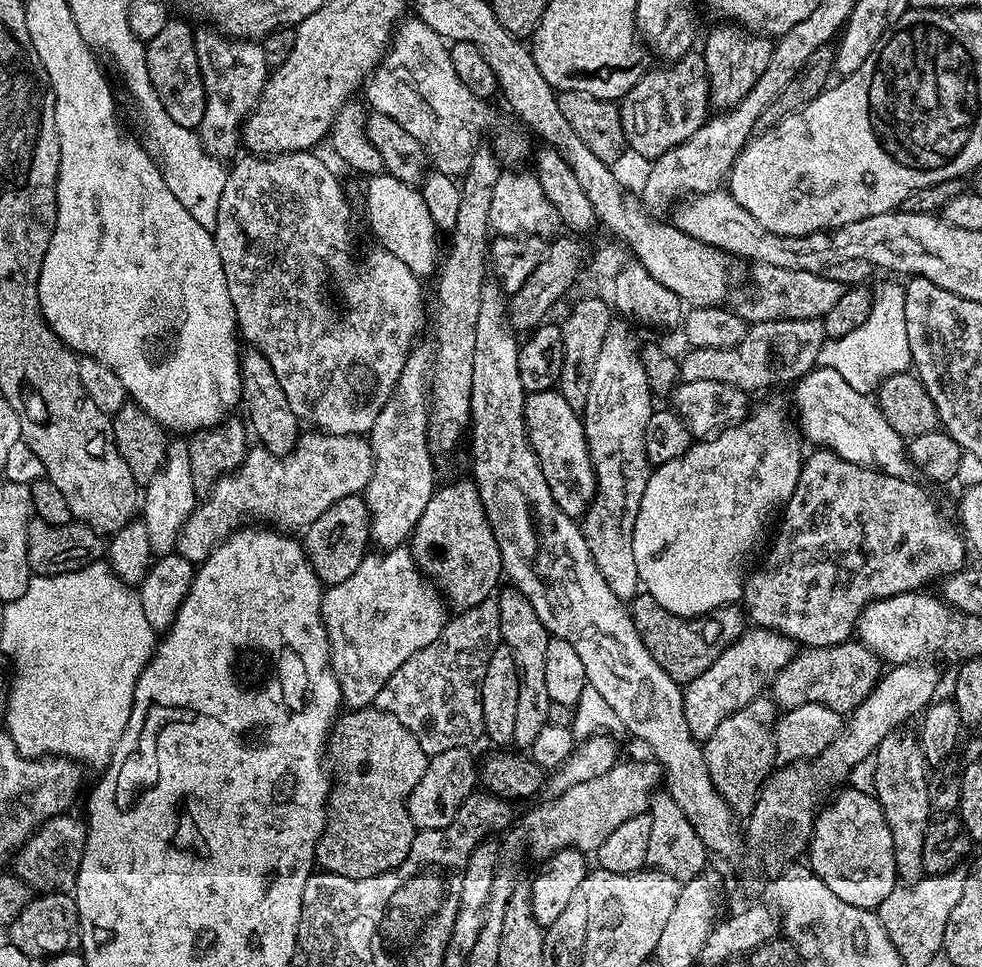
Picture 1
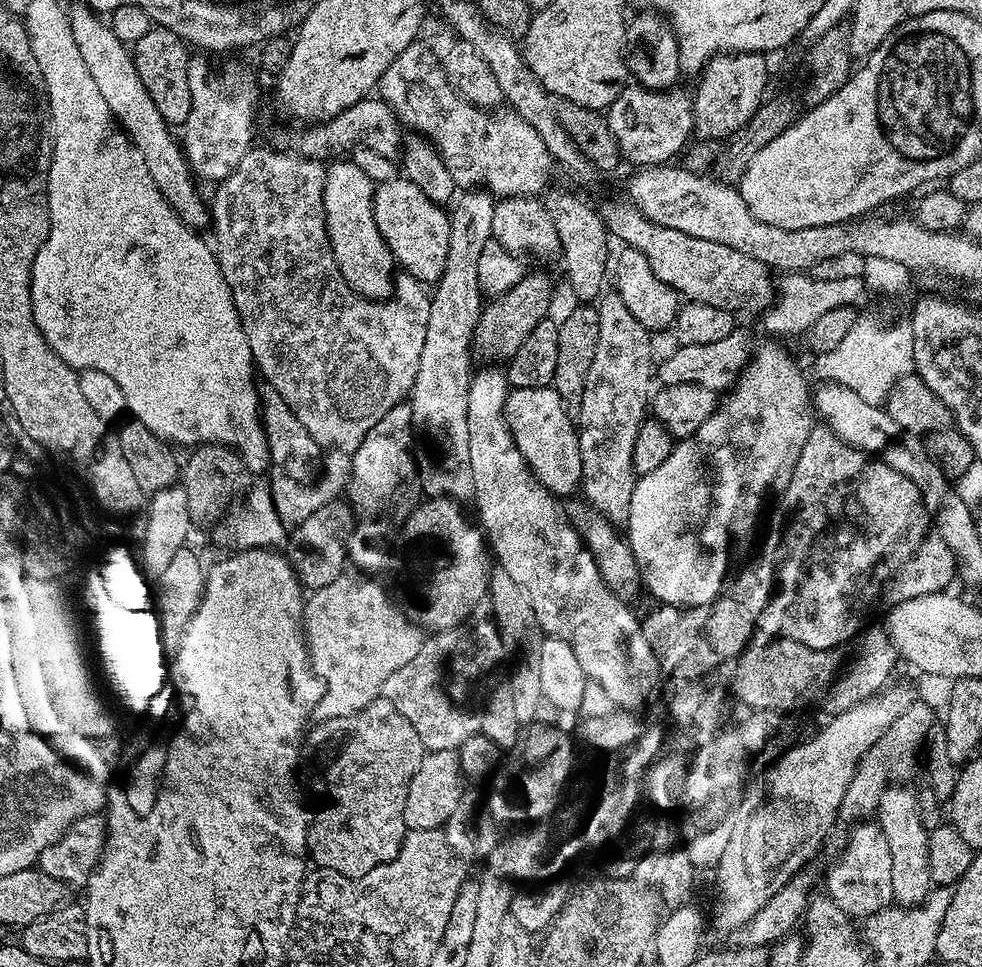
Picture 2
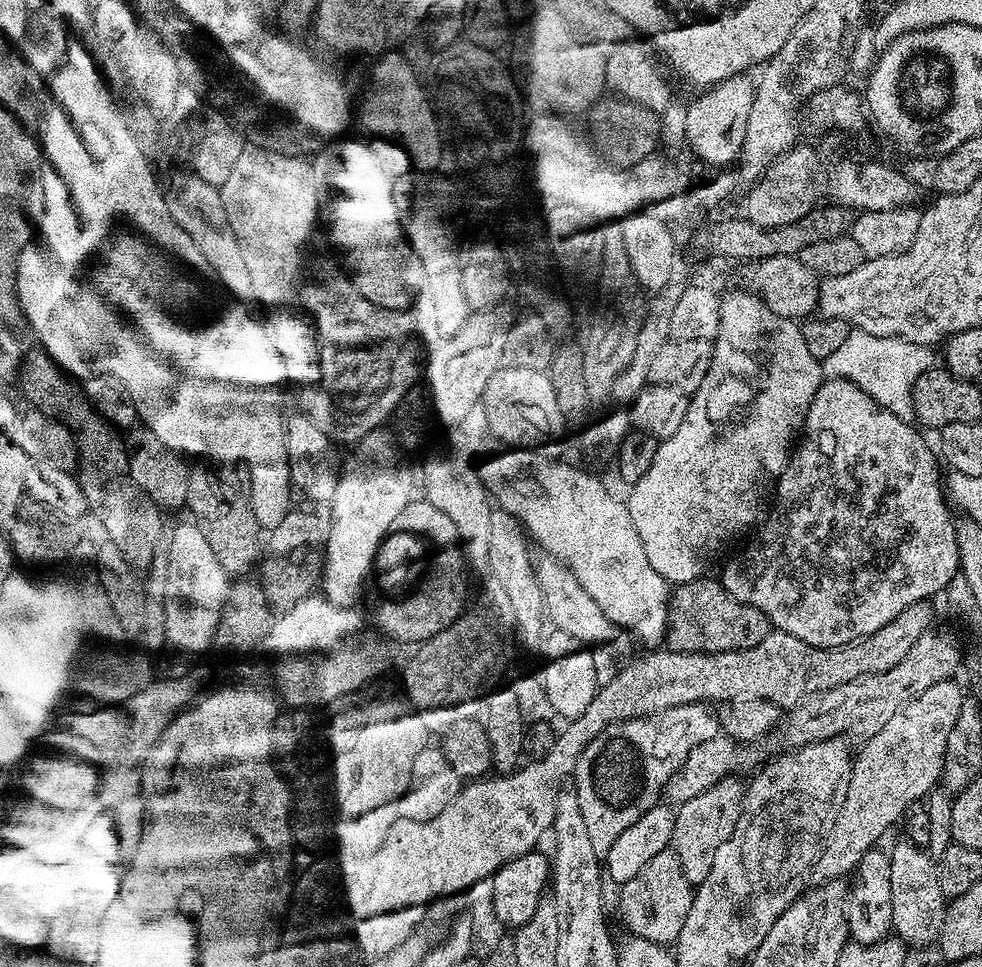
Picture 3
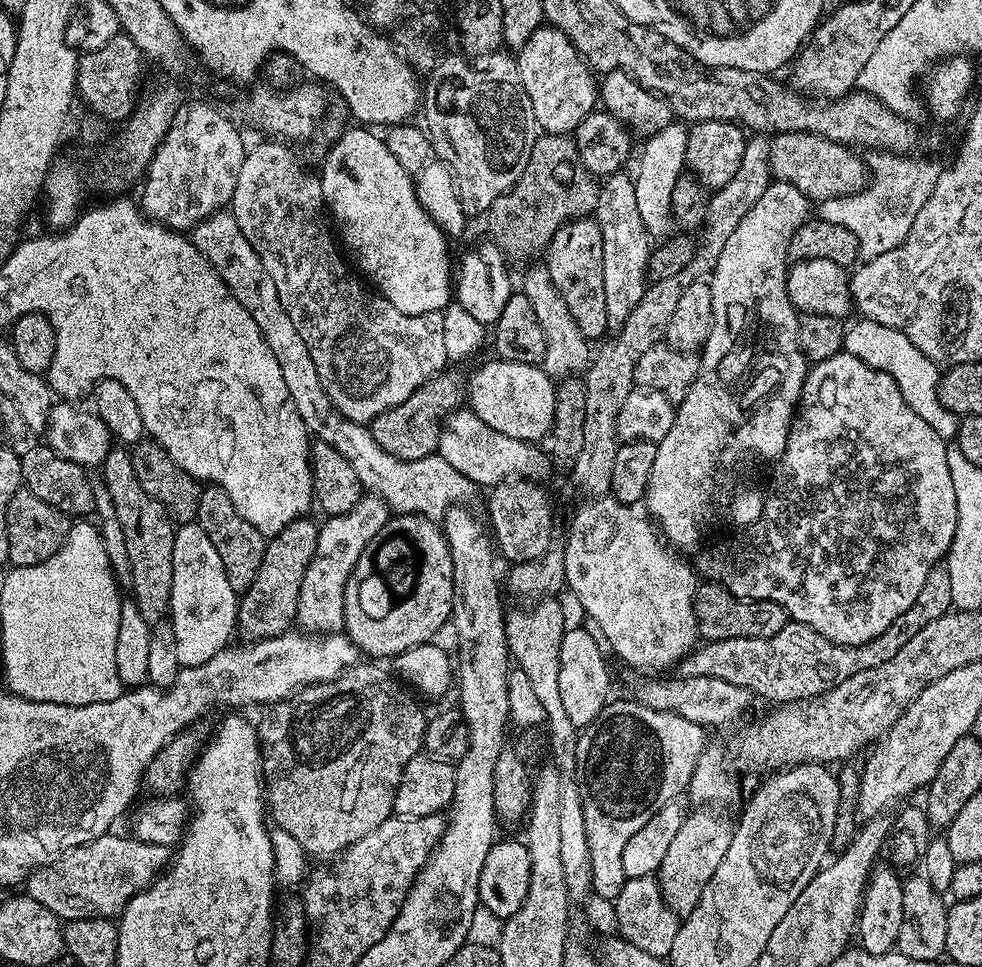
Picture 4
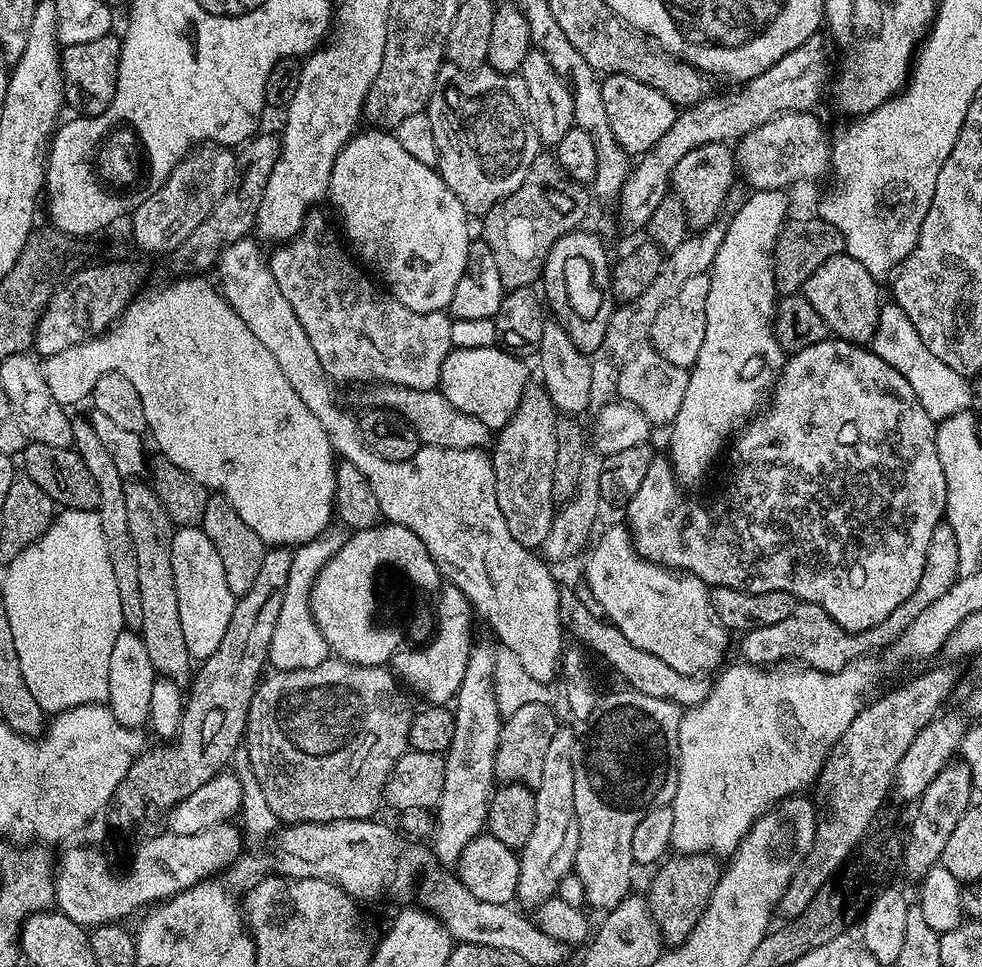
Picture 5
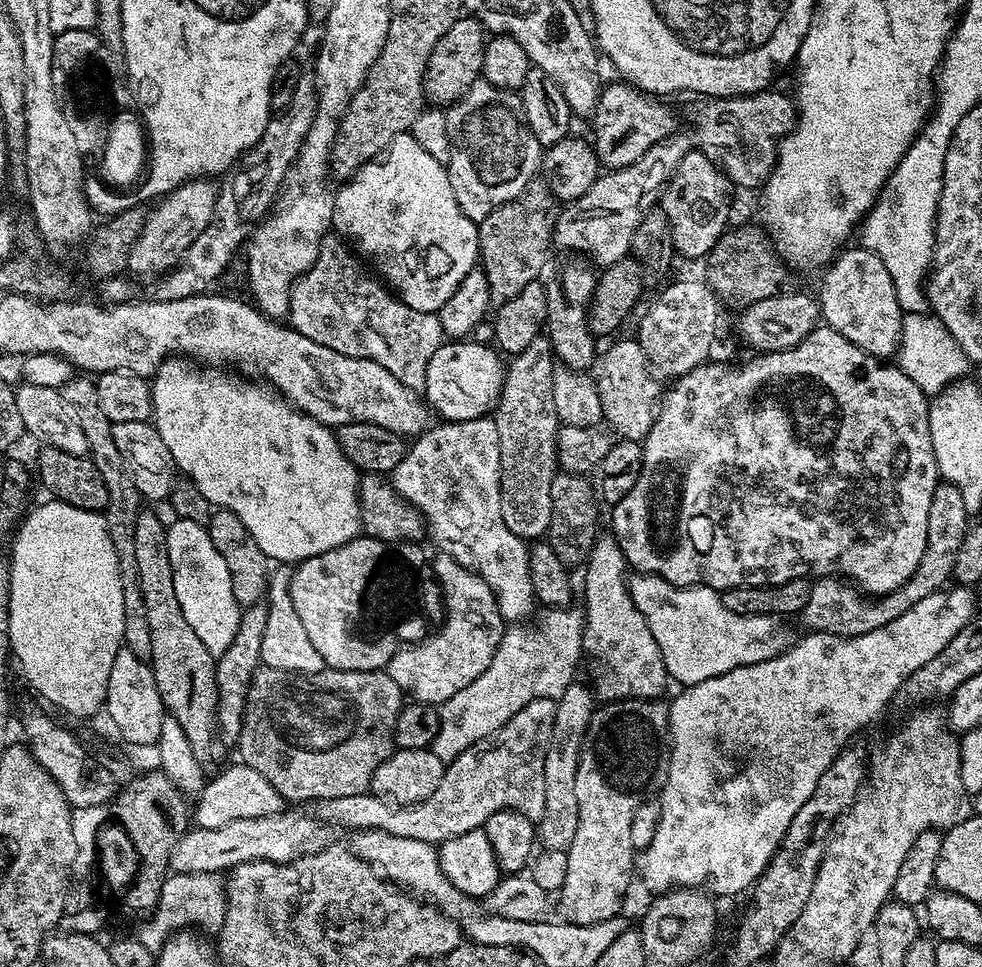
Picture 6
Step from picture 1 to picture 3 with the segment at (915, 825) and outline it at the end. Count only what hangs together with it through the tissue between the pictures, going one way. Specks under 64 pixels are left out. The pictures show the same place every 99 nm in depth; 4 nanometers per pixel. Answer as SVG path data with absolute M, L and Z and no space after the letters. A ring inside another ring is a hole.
M900 838L890 848L890 855L890 902L894 905L892 932L913 949L935 945L940 938L946 907L942 886L938 886L936 860L923 847L907 838Z

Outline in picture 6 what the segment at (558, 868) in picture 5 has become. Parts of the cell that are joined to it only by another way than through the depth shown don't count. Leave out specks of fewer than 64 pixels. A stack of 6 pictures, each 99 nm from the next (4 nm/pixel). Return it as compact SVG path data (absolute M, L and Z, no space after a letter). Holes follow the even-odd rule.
M579 682L566 686L565 693L556 700L554 730L550 734L544 759L546 810L538 822L538 840L545 849L567 850L574 838L574 830L578 830L578 797L574 785L578 779L578 758L582 750L582 742L594 711L592 700L594 701L593 689Z

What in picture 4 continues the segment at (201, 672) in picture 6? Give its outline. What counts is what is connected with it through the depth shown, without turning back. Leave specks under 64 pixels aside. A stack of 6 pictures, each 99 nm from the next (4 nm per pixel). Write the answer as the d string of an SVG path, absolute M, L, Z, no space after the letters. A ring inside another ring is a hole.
M116 446L108 453L102 465L103 484L110 490L110 498L114 502L114 510L118 514L118 522L122 522L122 534L126 534L126 554L130 554L130 574L132 582L131 599L138 606L142 618L153 626L169 615L168 599L172 593L174 578L174 538L176 528L174 521L168 517L162 502L150 498L146 490L134 475L132 454L127 447Z

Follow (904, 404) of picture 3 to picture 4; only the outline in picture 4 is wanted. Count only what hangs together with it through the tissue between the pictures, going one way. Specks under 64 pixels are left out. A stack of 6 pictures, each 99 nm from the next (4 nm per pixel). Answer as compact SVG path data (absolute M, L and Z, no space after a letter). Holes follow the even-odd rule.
M858 320L845 331L843 349L861 358L867 365L874 369L881 369L890 374L902 391L902 396L916 414L933 427L945 442L955 439L956 432L960 428L960 418L950 411L940 401L939 380L941 371L939 365L926 358L924 354L912 342L908 336L902 334L897 328L882 326L872 320Z

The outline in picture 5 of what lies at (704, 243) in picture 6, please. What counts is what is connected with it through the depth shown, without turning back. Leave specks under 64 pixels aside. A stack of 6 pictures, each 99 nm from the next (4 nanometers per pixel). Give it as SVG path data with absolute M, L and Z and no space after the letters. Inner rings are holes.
M727 143L703 144L690 150L678 166L674 166L670 177L670 188L685 208L688 227L699 230L710 226L721 215L724 199L732 192L732 183L738 180L738 169L733 149Z

